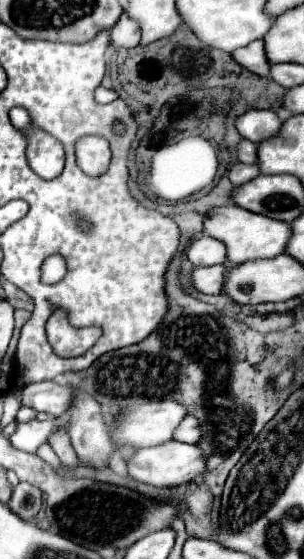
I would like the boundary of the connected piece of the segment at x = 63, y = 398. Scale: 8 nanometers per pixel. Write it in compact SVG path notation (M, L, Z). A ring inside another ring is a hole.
M36 382L22 388L22 406L28 406L36 412L46 412L50 416L62 416L72 400L74 388L60 386L56 382Z

